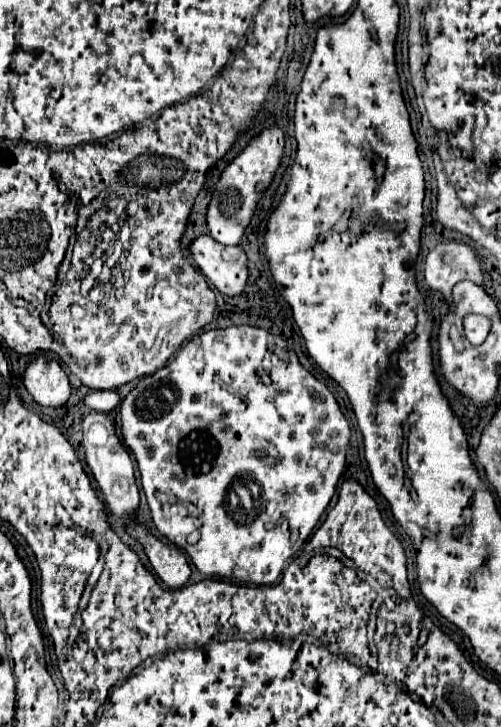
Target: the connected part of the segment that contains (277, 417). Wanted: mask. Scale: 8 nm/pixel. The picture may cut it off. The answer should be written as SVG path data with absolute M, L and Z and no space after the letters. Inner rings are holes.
M231 326L223 330L201 332L197 338L189 340L161 370L141 378L139 384L119 404L119 412L123 442L137 460L137 468L141 472L141 486L147 496L153 524L159 534L163 534L173 546L185 552L203 576L236 579L257 586L273 584L287 568L287 562L297 554L297 550L319 524L343 474L345 452L351 438L349 422L343 416L331 390L299 364L297 354L287 346L281 336L269 334L267 330L255 326Z

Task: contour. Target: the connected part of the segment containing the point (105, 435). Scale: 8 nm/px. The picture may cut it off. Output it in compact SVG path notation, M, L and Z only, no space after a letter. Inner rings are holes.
M91 412L91 414L85 416L85 420L83 420L85 460L87 460L87 464L93 472L93 478L97 480L103 502L105 502L107 510L113 514L113 518L117 518L117 520L133 518L133 514L139 508L139 490L137 490L137 484L135 484L133 462L129 458L129 452L119 442L113 422L111 424L109 422L111 422L111 418L107 418L99 412Z

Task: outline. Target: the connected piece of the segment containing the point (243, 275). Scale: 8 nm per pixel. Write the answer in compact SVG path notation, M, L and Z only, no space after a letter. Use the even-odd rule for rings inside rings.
M197 236L189 254L203 276L223 294L235 296L247 282L247 256L239 246L223 246L211 236Z

